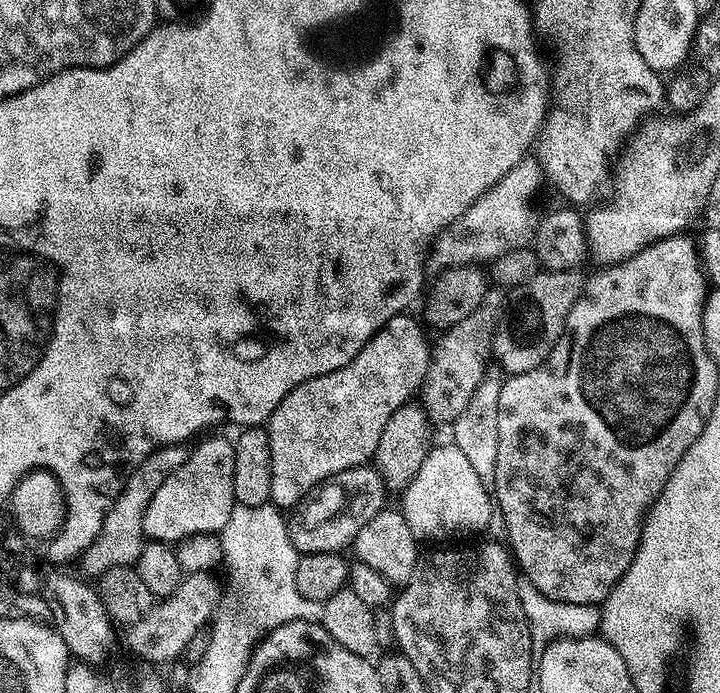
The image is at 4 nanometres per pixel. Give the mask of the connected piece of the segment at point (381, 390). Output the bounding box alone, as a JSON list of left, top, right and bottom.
[266,314,432,509]

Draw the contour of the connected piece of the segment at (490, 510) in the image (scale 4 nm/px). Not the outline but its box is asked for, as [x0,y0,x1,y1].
[402,442,494,542]

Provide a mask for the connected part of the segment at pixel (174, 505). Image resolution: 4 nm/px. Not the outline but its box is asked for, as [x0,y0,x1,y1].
[144,436,237,542]

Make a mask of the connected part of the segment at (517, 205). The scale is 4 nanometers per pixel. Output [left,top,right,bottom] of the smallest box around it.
[426,158,545,274]

